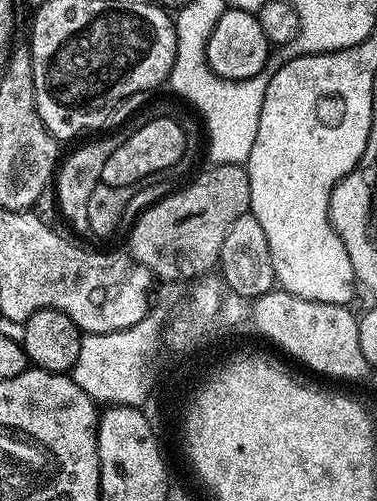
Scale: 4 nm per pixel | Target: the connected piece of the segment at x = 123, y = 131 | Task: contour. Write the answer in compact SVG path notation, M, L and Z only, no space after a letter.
M152 101L148 105L140 108L132 114L116 131L112 132L106 139L98 139L84 144L76 151L72 152L66 159L59 164L54 178L54 188L56 191L56 200L61 218L78 233L87 234L90 230L88 225L88 204L89 196L93 190L98 187L104 171L104 164L108 161L108 156L117 150L117 146L124 145L129 138L141 129L142 126L148 125L149 122L156 119L175 118L180 129L185 135L185 151L180 157L180 161L171 168L171 174L184 175L196 163L196 159L202 149L204 149L204 133L201 122L197 116L187 108L180 109L177 112L174 104L168 101Z

